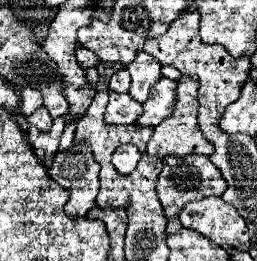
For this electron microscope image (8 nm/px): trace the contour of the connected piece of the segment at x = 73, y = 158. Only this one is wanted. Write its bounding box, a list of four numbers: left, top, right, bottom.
[48,144,100,218]

